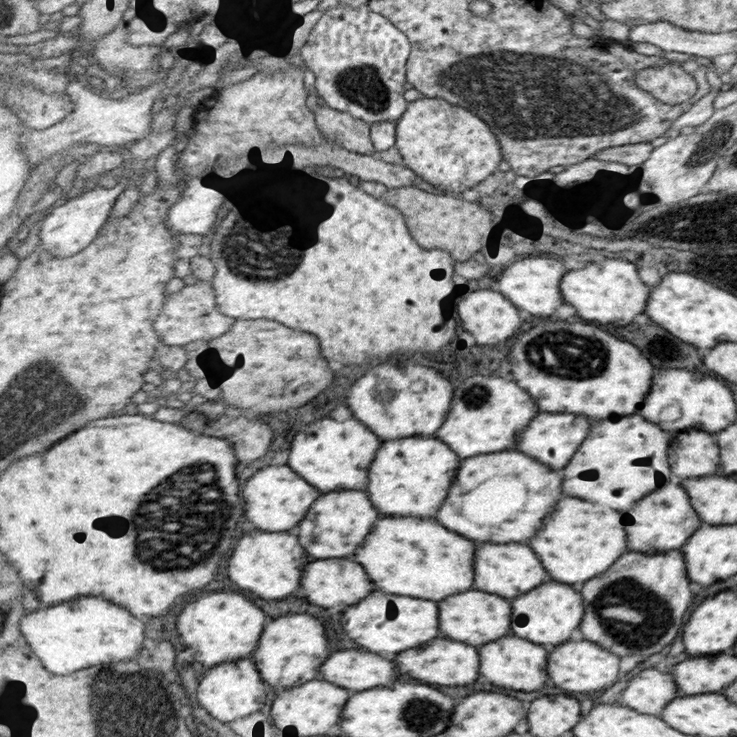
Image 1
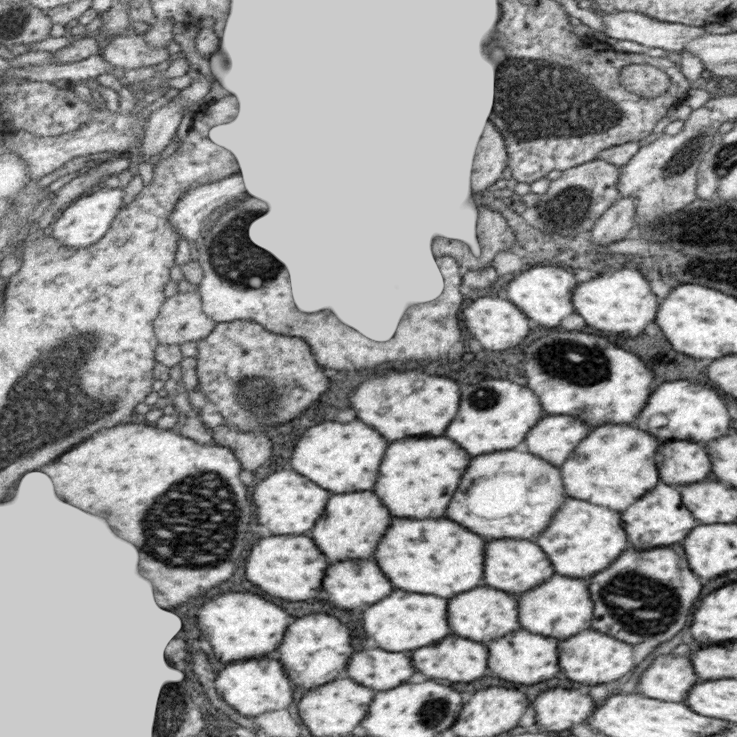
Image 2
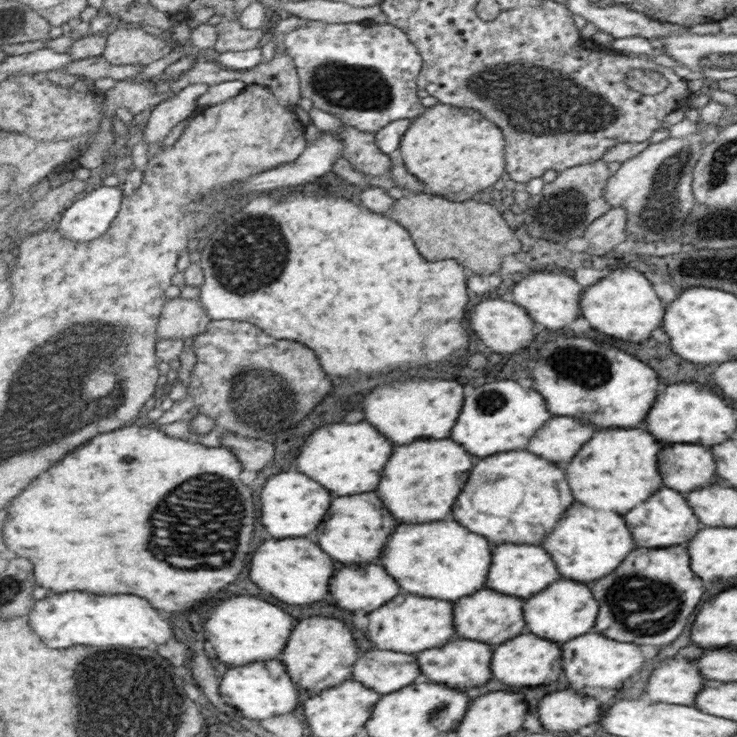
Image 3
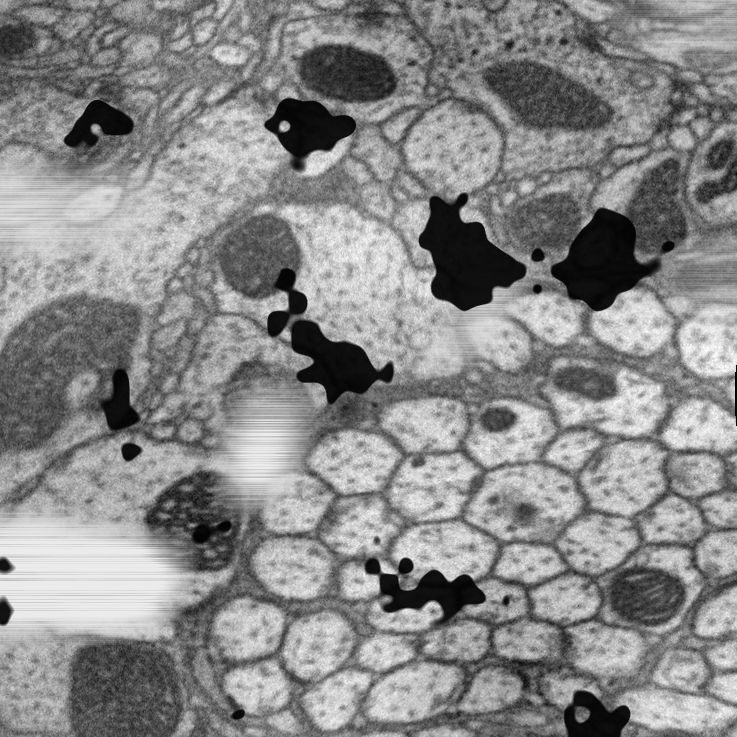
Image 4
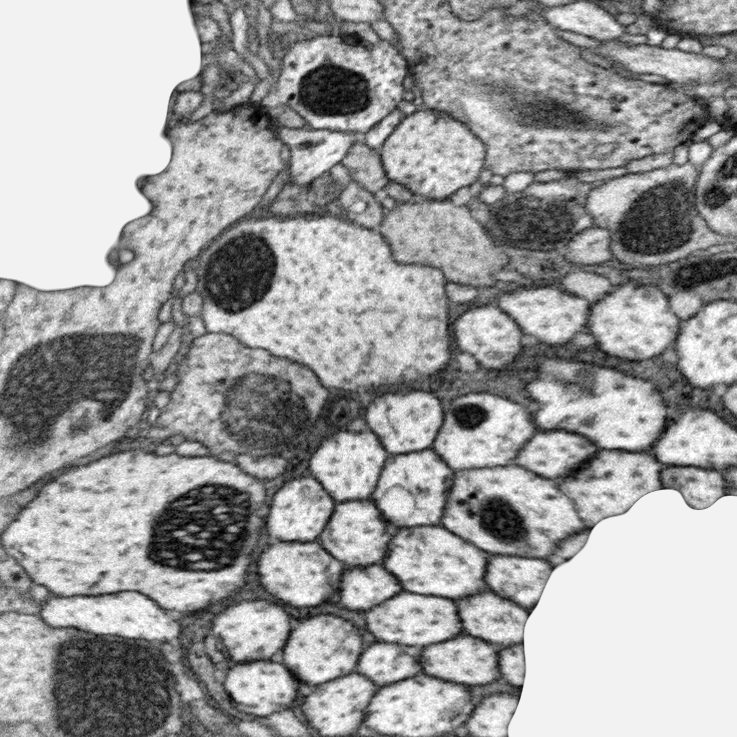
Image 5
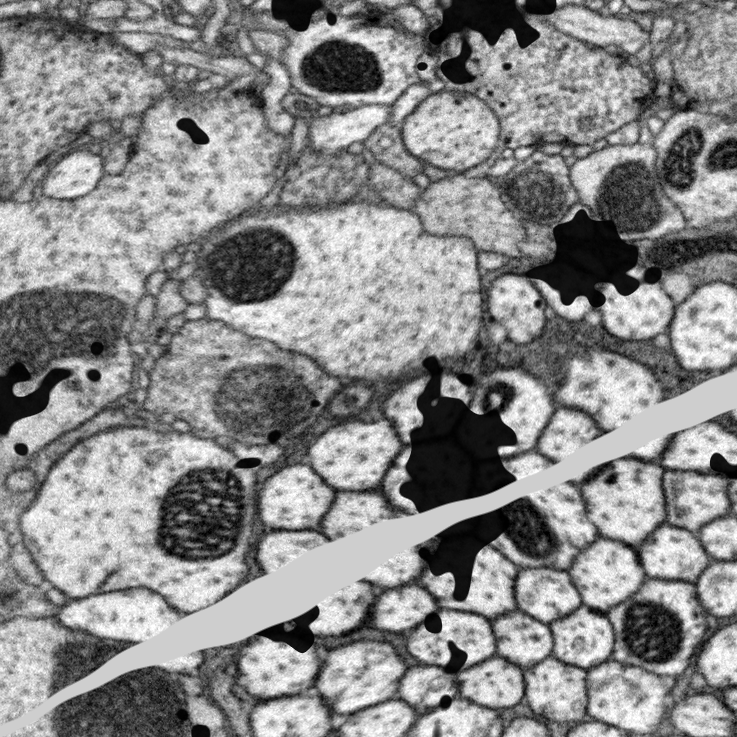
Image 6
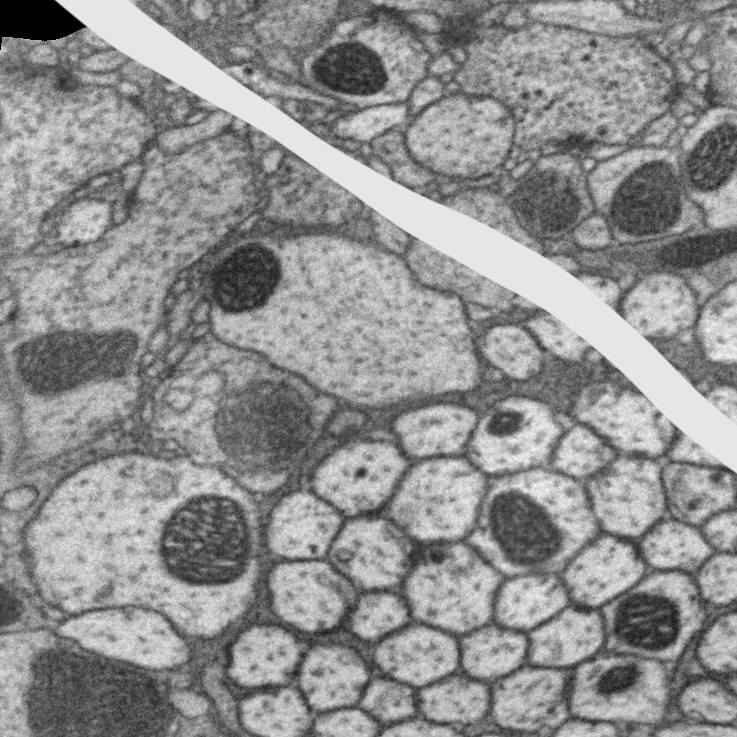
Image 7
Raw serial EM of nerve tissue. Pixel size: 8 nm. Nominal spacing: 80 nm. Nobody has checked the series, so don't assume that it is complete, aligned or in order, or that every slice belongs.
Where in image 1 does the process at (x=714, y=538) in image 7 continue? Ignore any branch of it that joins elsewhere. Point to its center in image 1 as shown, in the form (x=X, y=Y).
(x=719, y=500)

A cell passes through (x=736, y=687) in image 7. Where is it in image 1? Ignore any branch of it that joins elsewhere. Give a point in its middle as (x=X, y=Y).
(x=712, y=674)

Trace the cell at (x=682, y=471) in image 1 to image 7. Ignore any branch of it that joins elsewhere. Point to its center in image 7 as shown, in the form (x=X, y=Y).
(x=696, y=494)

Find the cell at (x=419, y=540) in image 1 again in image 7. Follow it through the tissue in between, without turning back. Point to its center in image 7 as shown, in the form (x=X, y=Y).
(x=451, y=586)

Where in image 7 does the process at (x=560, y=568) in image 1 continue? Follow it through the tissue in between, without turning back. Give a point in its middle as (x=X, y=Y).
(x=611, y=566)

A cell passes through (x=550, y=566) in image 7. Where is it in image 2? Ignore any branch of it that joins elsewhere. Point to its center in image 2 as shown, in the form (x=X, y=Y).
(x=513, y=495)

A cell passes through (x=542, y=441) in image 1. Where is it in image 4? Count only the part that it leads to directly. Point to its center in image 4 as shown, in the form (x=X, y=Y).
(x=572, y=451)

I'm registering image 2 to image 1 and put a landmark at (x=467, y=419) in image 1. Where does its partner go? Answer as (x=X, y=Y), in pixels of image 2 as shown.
(x=470, y=416)

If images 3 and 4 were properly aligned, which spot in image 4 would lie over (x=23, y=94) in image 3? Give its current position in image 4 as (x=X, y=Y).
(x=34, y=105)

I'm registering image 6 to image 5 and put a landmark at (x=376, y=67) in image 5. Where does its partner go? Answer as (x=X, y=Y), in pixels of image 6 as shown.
(x=392, y=46)

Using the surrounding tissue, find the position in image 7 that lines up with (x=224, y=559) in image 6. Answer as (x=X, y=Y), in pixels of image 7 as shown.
(x=226, y=585)

